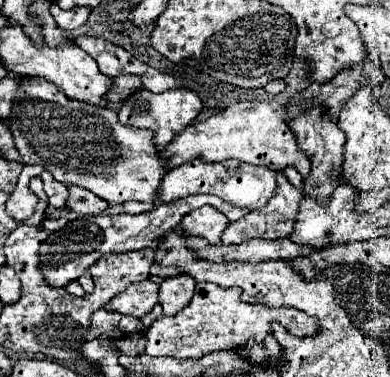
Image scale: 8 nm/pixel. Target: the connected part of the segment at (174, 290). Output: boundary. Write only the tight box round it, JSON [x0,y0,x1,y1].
[160,275,196,315]

